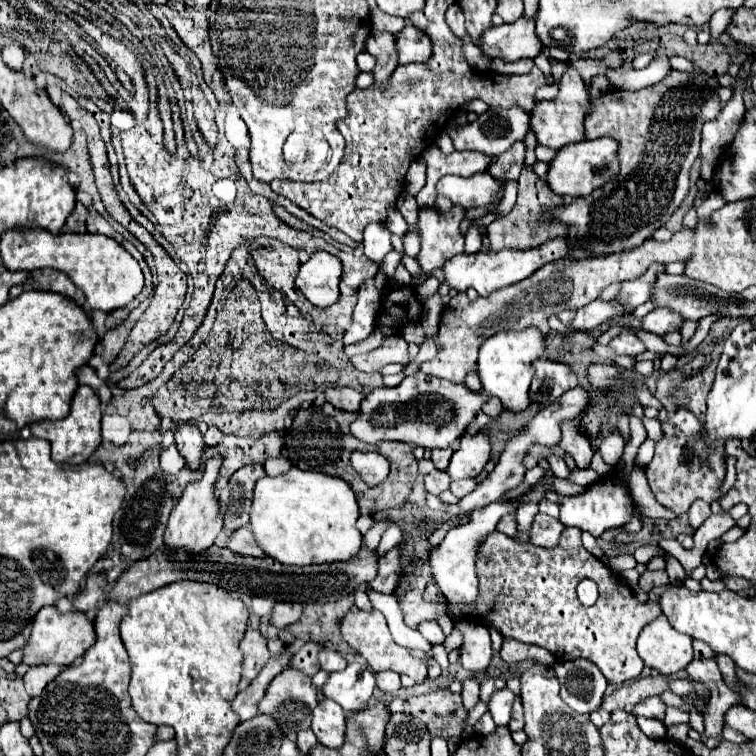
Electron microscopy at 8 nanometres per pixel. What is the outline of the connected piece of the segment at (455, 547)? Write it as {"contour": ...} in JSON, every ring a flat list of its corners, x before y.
{"contour":[[550,470,544,472,544,476,518,500,498,500,494,504,488,504,476,512,472,512,472,520,468,520,462,526,456,526,452,530,448,530,446,538,442,540,442,544,438,548,434,548,428,554,428,566,432,570,432,576,436,580,436,584,440,586,440,590,444,592,446,600,450,602,450,612,452,618,468,618,466,612,462,612,462,606,472,604,478,598,478,576,476,576,476,558,480,552,482,542,496,530,496,524,500,520,500,516,504,514,512,514,520,504,528,504,528,502,540,502,548,492,556,492,554,490,554,474]]}

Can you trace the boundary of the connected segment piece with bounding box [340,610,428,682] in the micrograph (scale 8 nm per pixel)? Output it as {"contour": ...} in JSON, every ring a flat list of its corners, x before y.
{"contour":[[350,610,342,624,340,624,340,632,344,636,344,640,350,644,350,648,354,648,362,658,366,658,366,662,370,664,372,670,380,672,380,670,394,670,398,674,408,674,410,678,414,678,416,682,422,682,426,678,426,662,420,658,410,656,410,650,404,646,398,646,388,630,388,624,384,622,384,616,380,614,380,610]]}

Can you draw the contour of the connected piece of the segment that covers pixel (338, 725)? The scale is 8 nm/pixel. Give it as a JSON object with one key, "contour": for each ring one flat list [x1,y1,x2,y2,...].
{"contour":[[324,698,314,708,312,716,314,716,312,730,318,742,328,748,340,748,340,744,344,742,344,732,346,732,344,710,334,700]]}

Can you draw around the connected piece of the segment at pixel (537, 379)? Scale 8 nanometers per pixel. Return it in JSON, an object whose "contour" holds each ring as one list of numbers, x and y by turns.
{"contour":[[548,358,536,360,532,364,536,374,530,386,530,402,536,408,546,408,560,400,560,396,578,386,578,380,568,364,552,362]]}

